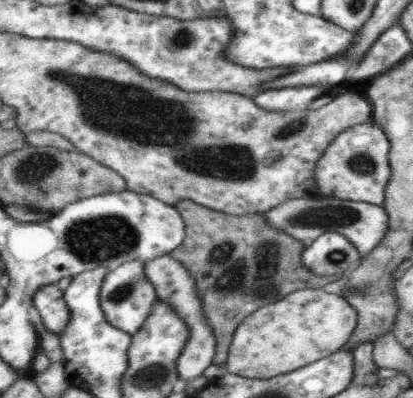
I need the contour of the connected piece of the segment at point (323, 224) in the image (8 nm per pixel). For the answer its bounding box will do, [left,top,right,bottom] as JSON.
[263,196,388,256]

